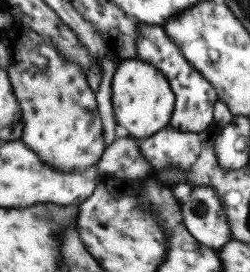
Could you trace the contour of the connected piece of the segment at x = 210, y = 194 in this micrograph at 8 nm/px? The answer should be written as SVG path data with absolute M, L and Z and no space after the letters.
M194 186L191 188L190 196L180 206L181 220L186 231L194 239L210 249L218 250L222 245L231 240L230 230L224 216L224 208L220 204L220 199L213 189L206 186Z

